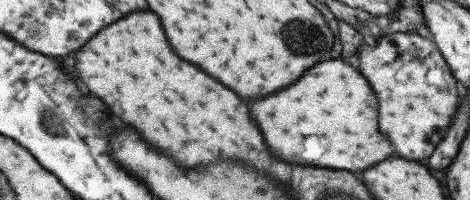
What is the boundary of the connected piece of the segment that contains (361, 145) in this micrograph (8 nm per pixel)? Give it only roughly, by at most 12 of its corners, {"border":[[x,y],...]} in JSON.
{"border":[[343,61],[253,101],[280,161],[359,171],[391,155]]}

